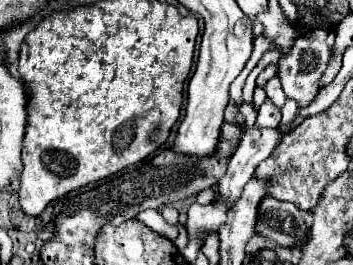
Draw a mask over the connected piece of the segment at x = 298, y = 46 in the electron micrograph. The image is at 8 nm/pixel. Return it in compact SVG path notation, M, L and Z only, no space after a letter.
M317 28L311 30L303 36L299 36L291 48L291 52L287 56L281 56L279 60L279 78L283 84L283 90L289 98L297 100L299 106L307 106L319 92L319 78L323 74L323 70L327 68L329 56L331 56L331 48L335 42L335 30L331 28Z

